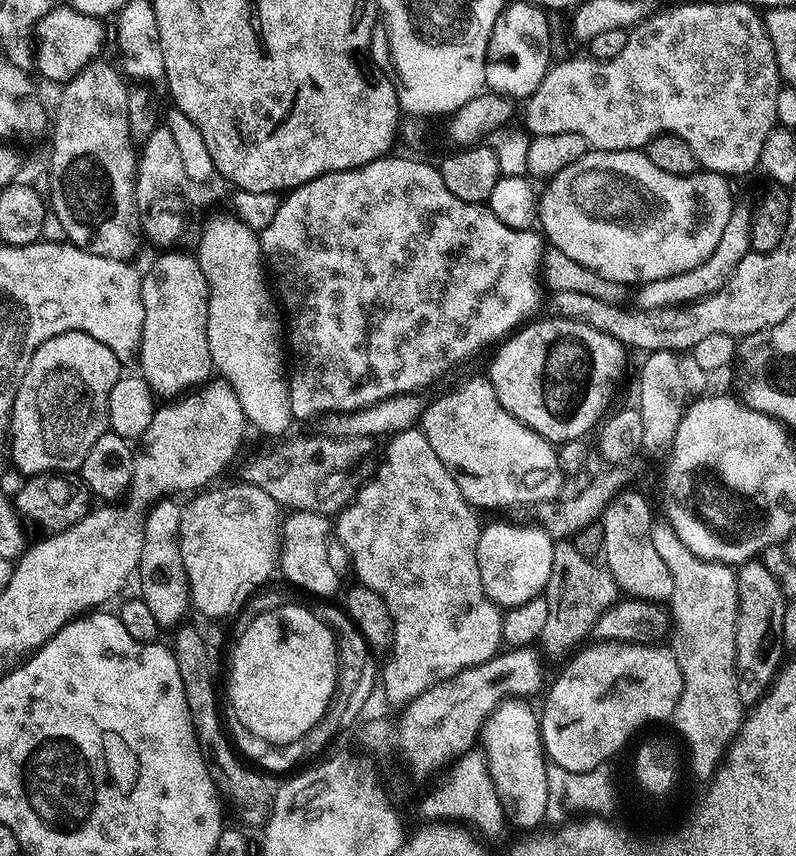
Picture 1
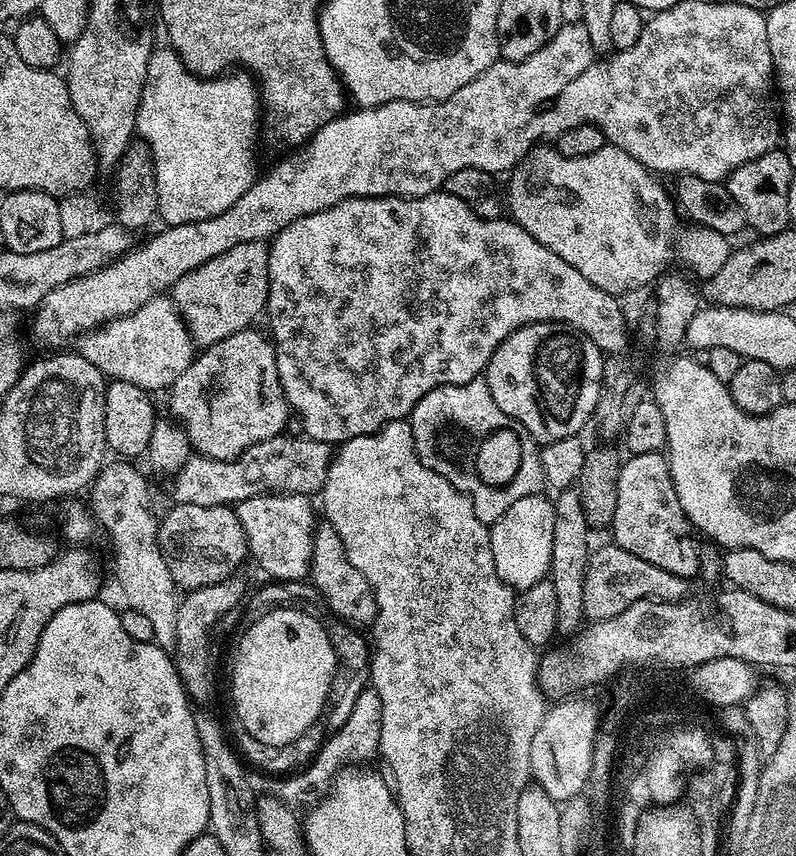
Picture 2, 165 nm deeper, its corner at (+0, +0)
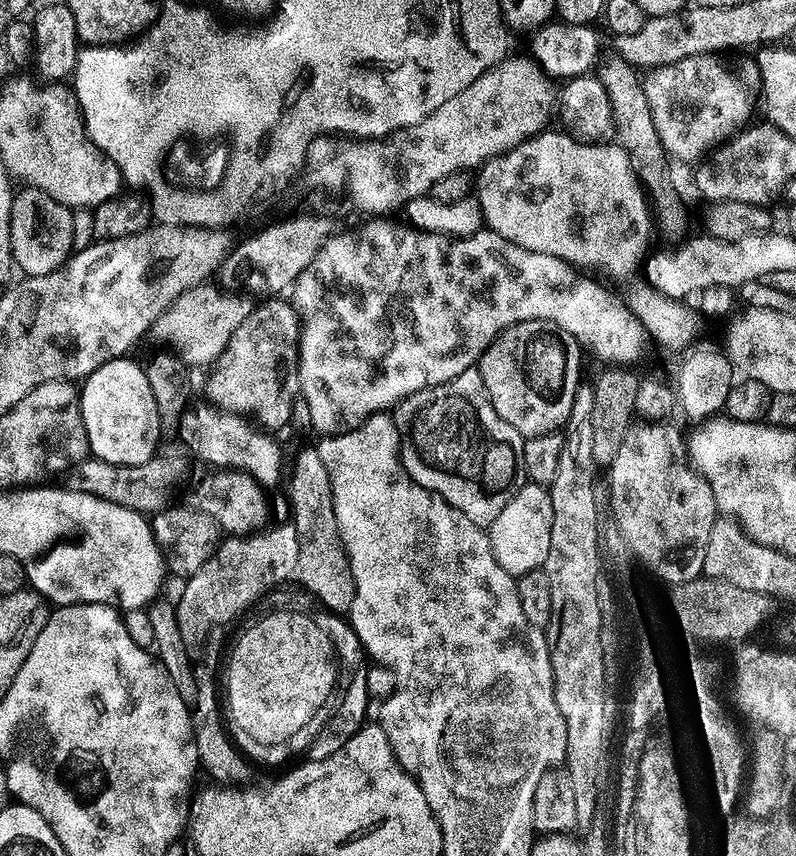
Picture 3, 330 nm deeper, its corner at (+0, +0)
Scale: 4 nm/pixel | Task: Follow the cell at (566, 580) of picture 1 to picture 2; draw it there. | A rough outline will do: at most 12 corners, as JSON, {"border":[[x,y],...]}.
{"border":[[614,542],[589,555],[584,615],[674,604],[689,581]]}

